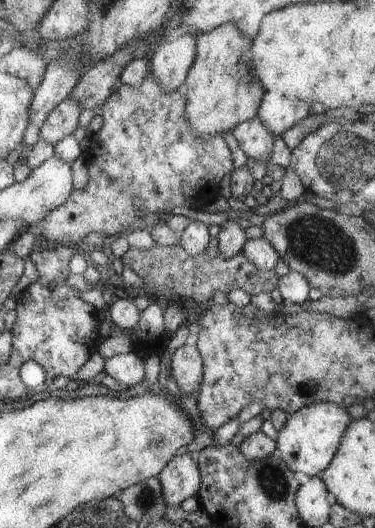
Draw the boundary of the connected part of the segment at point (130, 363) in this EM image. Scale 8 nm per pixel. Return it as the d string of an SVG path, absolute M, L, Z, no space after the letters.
M134 350L105 360L103 374L112 376L122 386L134 386L143 382L144 360Z

